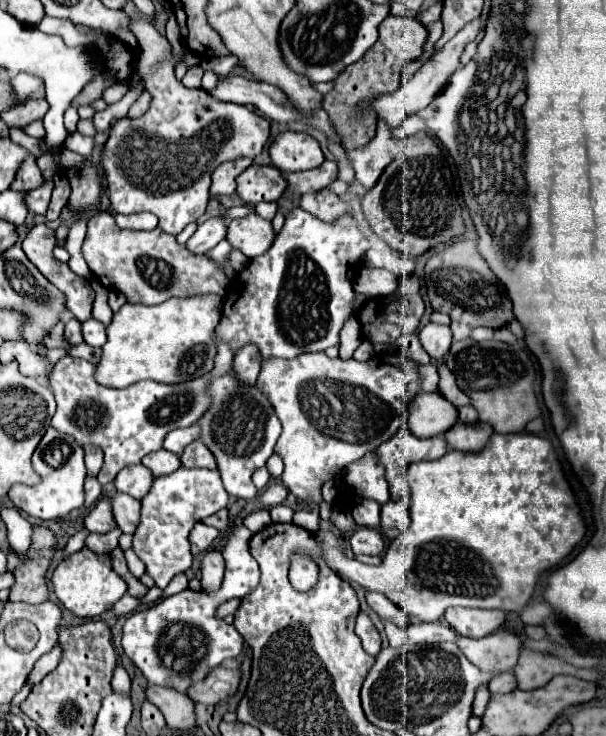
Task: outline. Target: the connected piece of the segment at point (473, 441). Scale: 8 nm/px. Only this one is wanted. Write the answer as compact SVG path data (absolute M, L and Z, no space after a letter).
M457 422L443 434L451 450L461 450L461 452L477 452L481 450L489 436L493 434L493 428L487 426L485 422L473 422L473 424L461 424Z

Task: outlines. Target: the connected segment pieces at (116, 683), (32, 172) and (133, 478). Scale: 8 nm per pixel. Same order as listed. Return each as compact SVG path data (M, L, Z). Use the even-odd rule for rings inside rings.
M119 666L119 668L115 670L115 674L113 674L113 690L115 690L117 694L127 696L127 694L129 694L129 688L131 688L129 674L125 672L125 668L123 668L123 666Z
M27 158L17 172L17 182L15 182L13 190L17 188L17 190L23 190L23 192L29 192L29 190L43 186L43 182L45 182L45 178L43 178L41 170L37 168L35 158Z
M143 464L125 466L115 478L115 488L119 492L127 492L137 500L141 500L147 494L151 484L153 484L153 474Z

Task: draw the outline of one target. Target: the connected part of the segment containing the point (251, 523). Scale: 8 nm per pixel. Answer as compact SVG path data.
M261 508L261 510L251 512L251 514L243 520L243 524L245 524L253 534L255 534L255 532L259 532L259 530L263 530L265 526L269 526L269 524L271 524L269 510L267 510L267 508Z

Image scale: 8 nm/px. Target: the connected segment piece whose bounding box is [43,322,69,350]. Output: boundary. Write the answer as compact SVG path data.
M63 322L55 324L45 336L43 336L43 346L47 348L69 348L69 344L63 340Z

